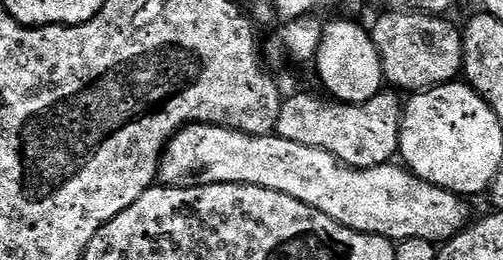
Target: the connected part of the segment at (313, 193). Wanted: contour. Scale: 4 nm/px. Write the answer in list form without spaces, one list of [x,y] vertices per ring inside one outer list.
[[[189,124],[169,141],[163,149],[163,158],[159,161],[158,179],[168,188],[196,188],[202,184],[248,184],[249,186],[261,186],[265,190],[277,190],[277,194],[289,194],[289,198],[297,198],[297,202],[305,202],[305,206],[313,206],[313,210],[321,210],[321,214],[329,214],[333,222],[345,226],[349,230],[364,232],[370,236],[383,236],[392,242],[408,240],[409,238],[425,238],[432,242],[446,242],[456,236],[457,233],[468,227],[467,208],[464,197],[450,192],[444,188],[433,186],[425,182],[419,176],[414,176],[411,169],[399,162],[388,162],[372,168],[349,168],[341,164],[337,157],[325,150],[317,150],[313,146],[305,146],[301,142],[289,142],[289,138],[281,138],[278,134],[270,136],[250,136],[244,132],[235,132],[232,128],[218,128],[216,124]]]

